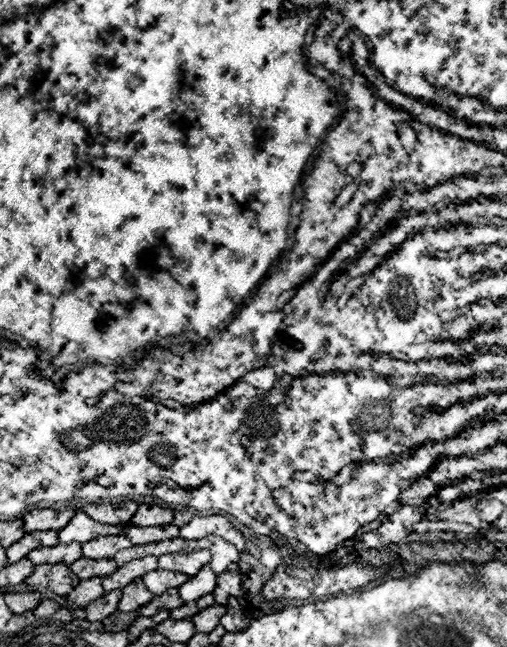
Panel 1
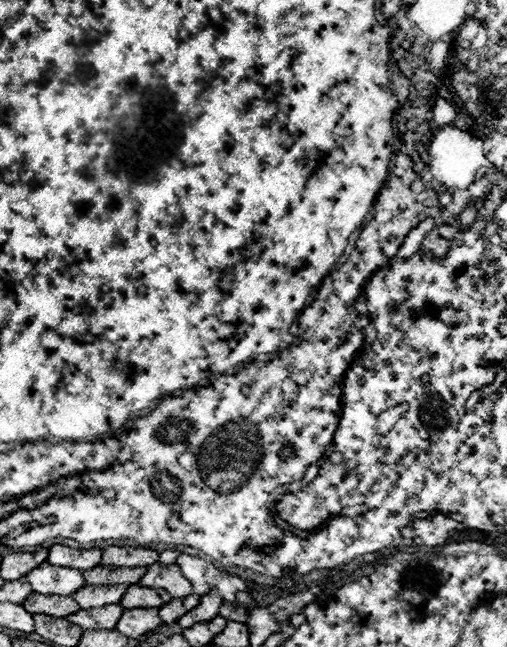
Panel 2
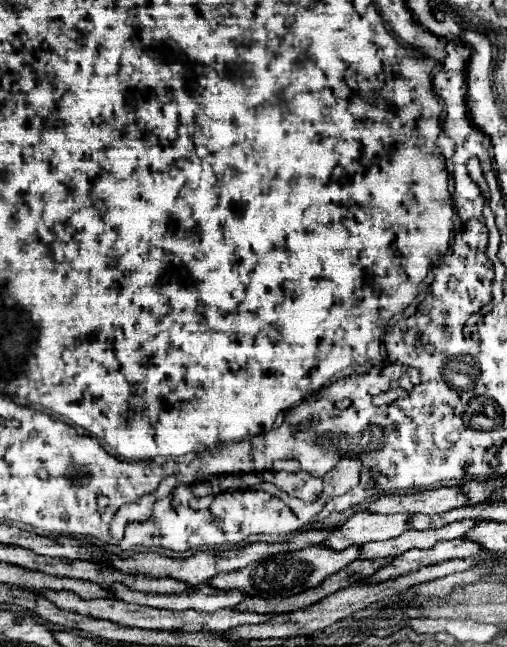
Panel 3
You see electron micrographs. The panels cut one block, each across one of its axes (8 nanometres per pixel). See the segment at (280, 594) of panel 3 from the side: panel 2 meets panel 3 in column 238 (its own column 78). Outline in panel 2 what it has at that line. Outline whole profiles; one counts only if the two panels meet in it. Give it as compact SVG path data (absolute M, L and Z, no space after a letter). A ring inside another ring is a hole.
M50 562L36 566L36 570L32 570L26 580L38 594L72 596L76 590L86 586L80 570L68 570L68 566L52 566Z

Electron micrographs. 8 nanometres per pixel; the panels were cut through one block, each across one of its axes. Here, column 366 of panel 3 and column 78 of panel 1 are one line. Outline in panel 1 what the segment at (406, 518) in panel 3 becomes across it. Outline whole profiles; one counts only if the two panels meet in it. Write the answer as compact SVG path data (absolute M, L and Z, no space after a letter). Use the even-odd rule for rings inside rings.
M78 512L72 522L68 522L68 526L64 526L64 530L58 532L58 540L60 544L70 544L70 542L90 542L98 536L116 536L122 534L122 530L126 526L132 526L130 522L124 522L120 526L100 526L100 522L92 522L92 518L88 518L84 512Z

